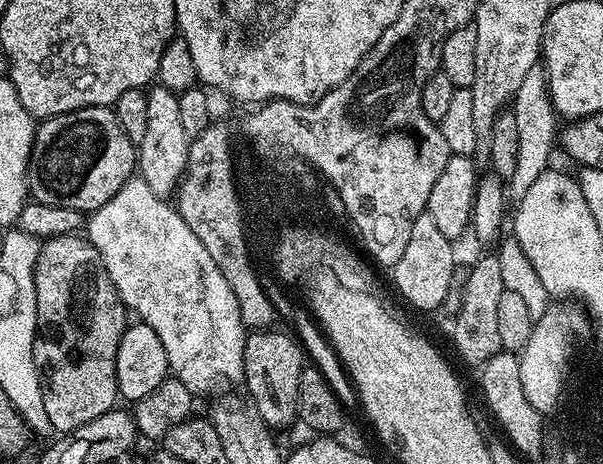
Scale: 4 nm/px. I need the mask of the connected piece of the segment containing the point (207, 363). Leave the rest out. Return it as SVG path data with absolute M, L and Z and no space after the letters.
M132 177L109 202L90 212L85 237L99 250L103 268L124 307L128 312L135 314L136 311L139 314L136 316L161 337L170 374L180 379L192 396L211 397L226 392L230 383L243 383L245 341L249 331L241 321L237 297L233 297L229 281L225 281L221 269L217 269L213 257L209 257L209 249L201 245L197 233L185 225L178 210L167 202L164 196L153 193L143 179Z

